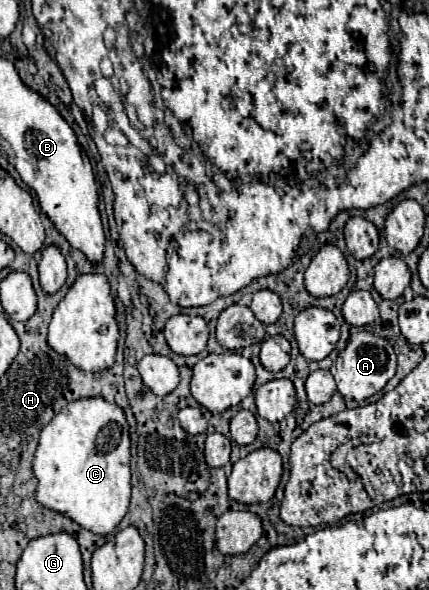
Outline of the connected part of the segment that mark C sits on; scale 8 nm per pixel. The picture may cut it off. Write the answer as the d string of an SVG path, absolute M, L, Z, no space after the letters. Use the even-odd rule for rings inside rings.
M102 396L70 402L46 424L40 432L38 448L32 462L36 486L36 502L46 510L66 514L82 528L96 536L108 536L116 530L128 512L130 504L130 434L124 410L116 404L106 402Z

